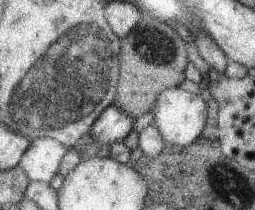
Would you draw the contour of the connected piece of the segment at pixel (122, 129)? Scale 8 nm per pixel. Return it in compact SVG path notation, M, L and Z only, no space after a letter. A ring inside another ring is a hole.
M113 104L97 118L91 126L90 134L93 140L97 140L100 144L110 145L123 141L133 131L135 122L135 119Z

